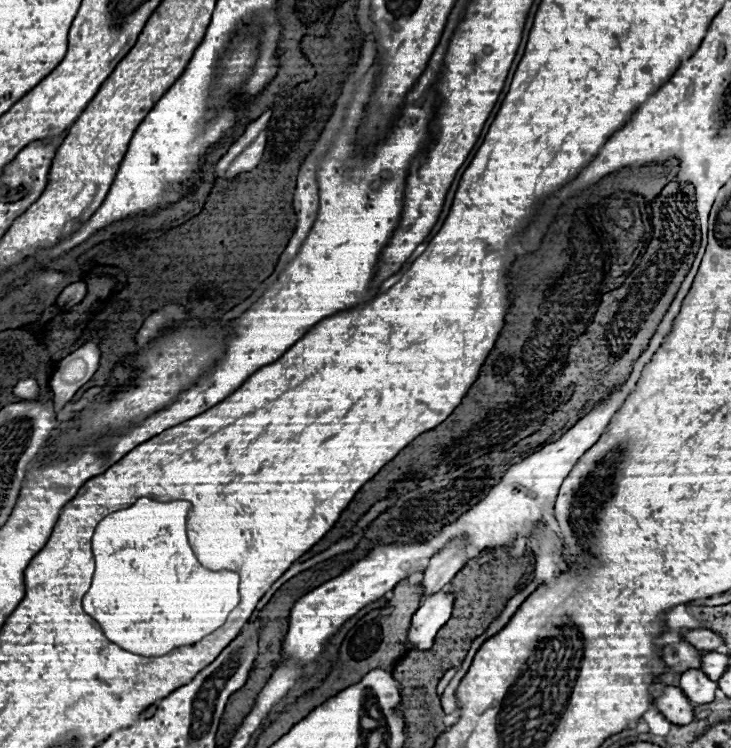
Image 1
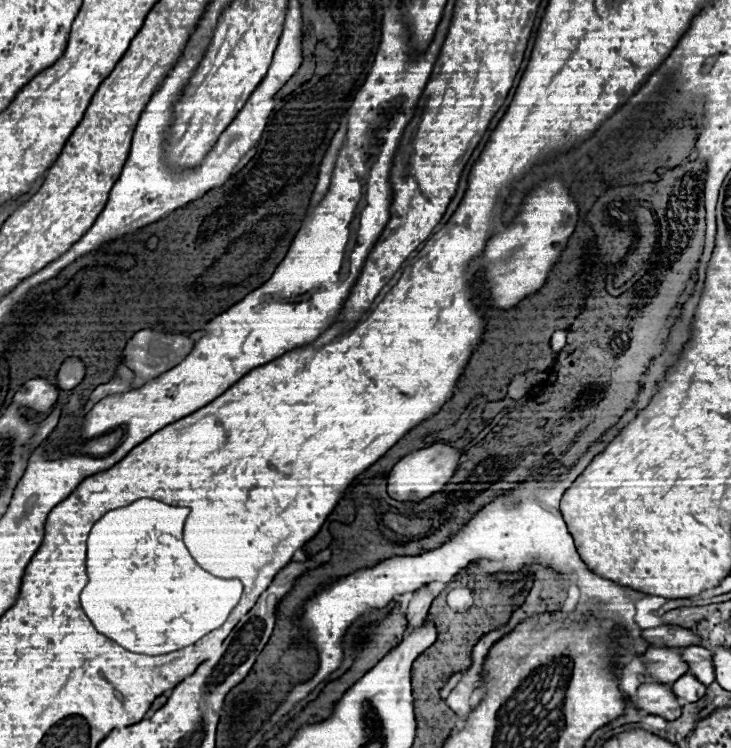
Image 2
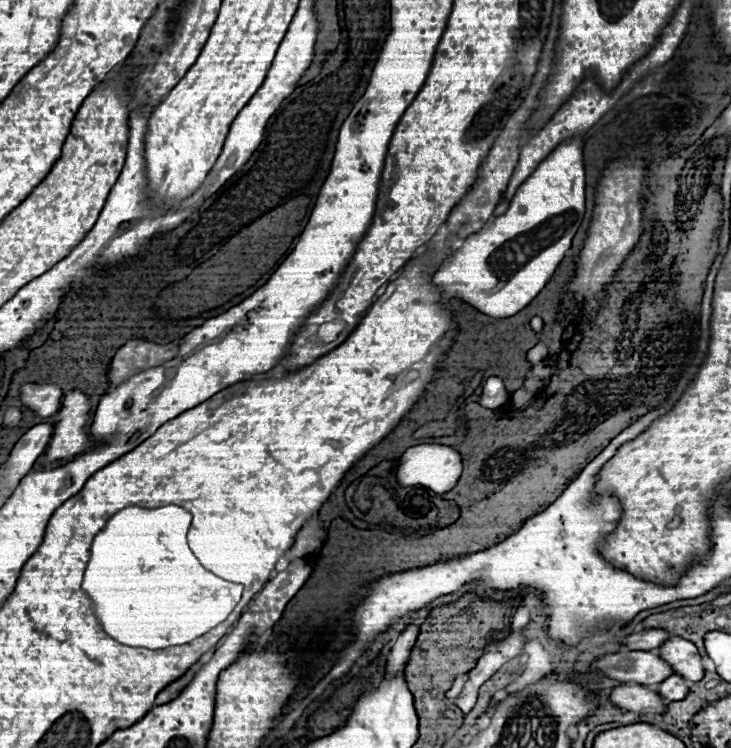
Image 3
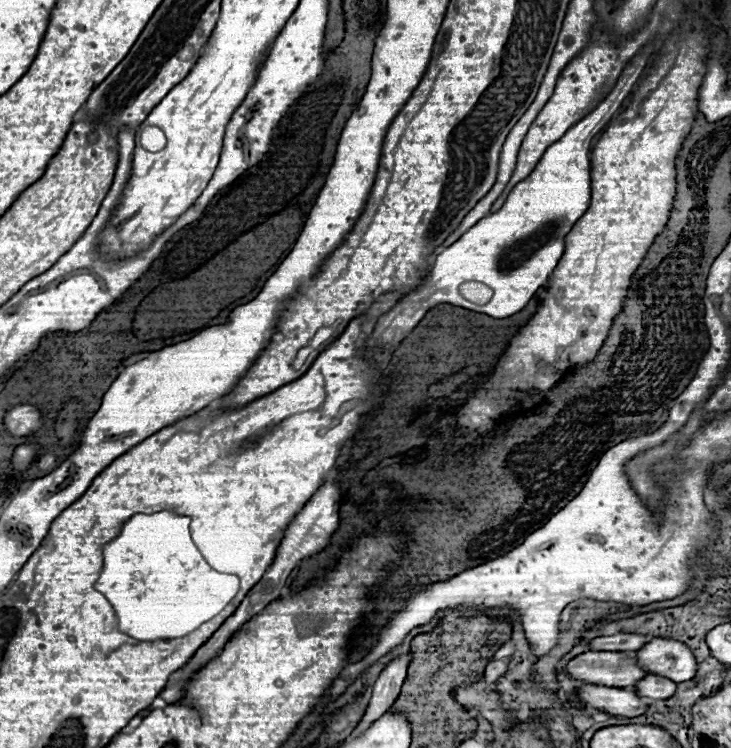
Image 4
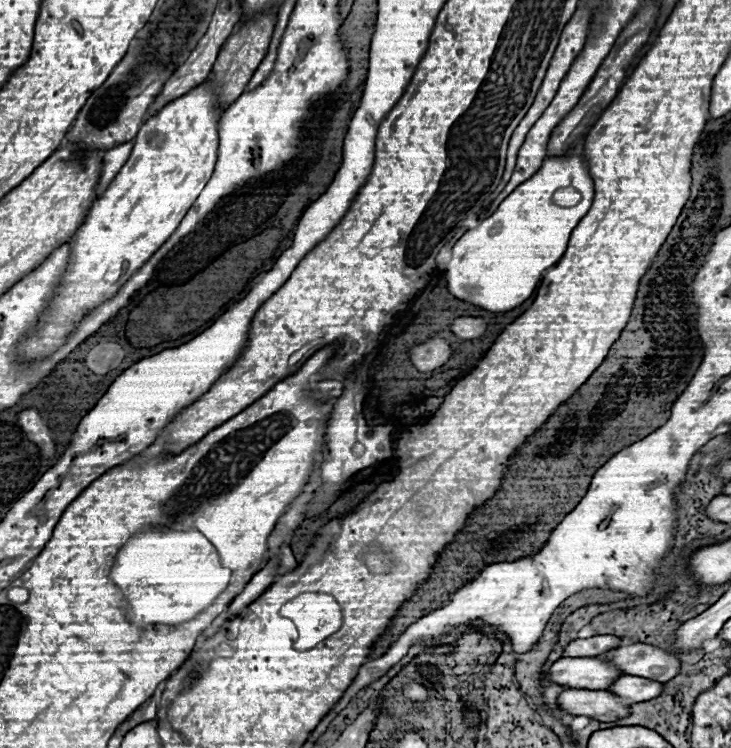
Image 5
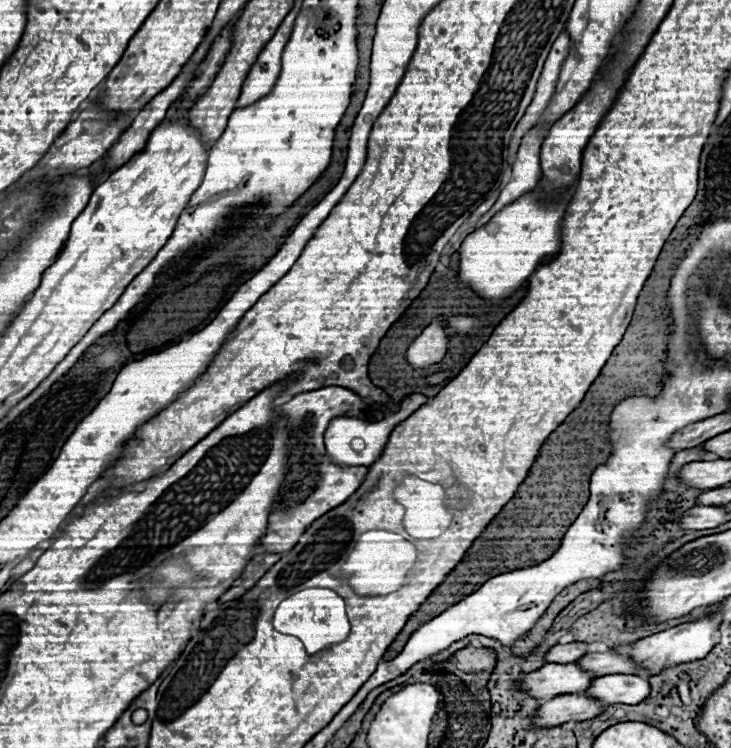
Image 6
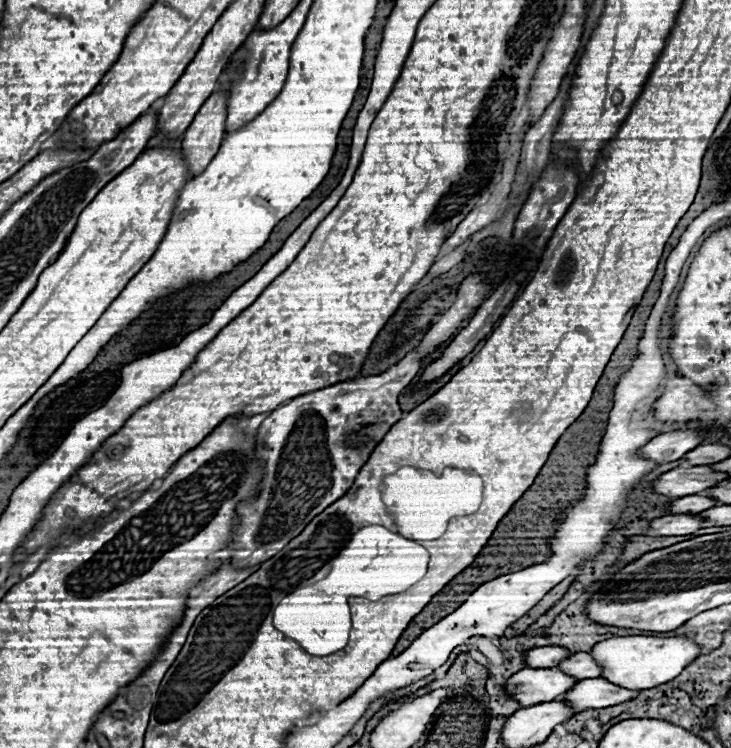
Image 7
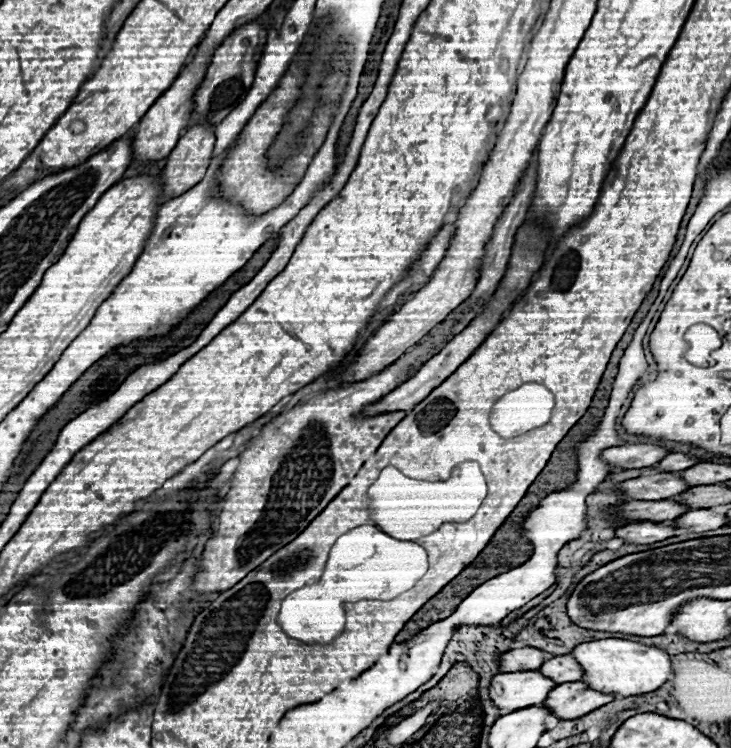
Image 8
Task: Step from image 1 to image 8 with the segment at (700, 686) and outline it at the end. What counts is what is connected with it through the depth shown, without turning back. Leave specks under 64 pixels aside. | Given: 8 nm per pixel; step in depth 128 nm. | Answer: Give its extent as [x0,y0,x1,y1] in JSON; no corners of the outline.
[544,682,614,718]

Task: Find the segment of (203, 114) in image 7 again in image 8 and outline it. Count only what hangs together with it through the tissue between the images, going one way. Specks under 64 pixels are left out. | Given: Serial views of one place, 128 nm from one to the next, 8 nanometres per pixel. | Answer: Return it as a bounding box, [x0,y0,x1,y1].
[162,124,214,202]

